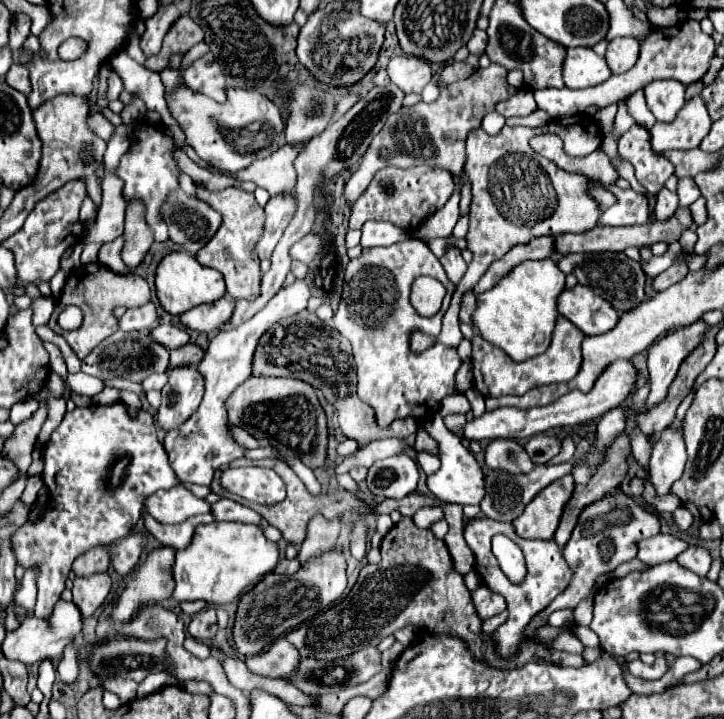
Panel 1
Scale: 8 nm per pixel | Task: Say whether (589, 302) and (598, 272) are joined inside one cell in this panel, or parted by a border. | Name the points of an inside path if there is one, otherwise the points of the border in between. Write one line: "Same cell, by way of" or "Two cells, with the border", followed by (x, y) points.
Two cells, with the border (579, 284), (589, 287), (597, 295), (609, 301), (618, 311), (618, 314), (620, 314)

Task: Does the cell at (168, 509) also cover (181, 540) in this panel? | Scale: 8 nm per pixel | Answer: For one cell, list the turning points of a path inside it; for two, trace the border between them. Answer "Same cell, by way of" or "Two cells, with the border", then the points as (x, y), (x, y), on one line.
Two cells, with the border (143, 512), (162, 524), (183, 523), (183, 521), (193, 516)

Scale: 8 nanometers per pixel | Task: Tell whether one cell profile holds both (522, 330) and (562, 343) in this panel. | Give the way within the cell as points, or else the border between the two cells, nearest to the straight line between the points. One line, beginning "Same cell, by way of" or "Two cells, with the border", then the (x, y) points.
Two cells, with the border (475, 331), (479, 332), (489, 343), (506, 351), (509, 357), (521, 362), (538, 357), (549, 348), (557, 319), (560, 319), (560, 316)

